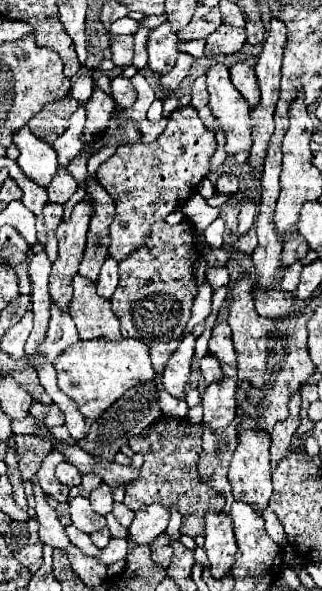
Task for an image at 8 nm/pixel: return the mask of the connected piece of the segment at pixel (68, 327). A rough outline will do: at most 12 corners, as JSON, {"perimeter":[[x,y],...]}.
{"perimeter":[[51,301],[45,359],[55,361],[67,347],[79,343],[67,309]]}

